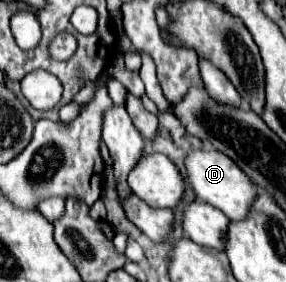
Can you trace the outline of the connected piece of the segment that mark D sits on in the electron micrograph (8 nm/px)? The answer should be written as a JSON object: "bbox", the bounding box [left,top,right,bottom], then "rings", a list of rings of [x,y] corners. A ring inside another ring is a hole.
{"bbox":[185,150,257,220],"rings":[[[193,150],[185,158],[187,166],[187,180],[191,188],[195,190],[197,198],[209,202],[211,206],[223,210],[231,220],[243,220],[247,218],[255,198],[257,198],[257,188],[255,182],[227,156],[217,150]]]}

